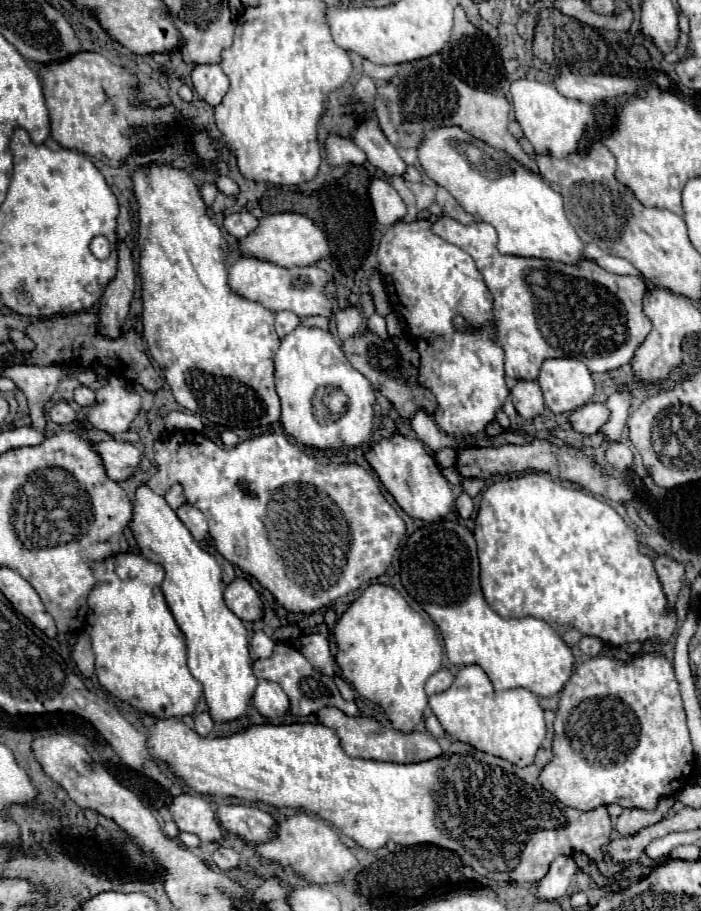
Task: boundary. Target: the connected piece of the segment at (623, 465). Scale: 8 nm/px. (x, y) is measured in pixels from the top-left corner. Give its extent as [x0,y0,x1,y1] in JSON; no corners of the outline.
[606,442,634,472]

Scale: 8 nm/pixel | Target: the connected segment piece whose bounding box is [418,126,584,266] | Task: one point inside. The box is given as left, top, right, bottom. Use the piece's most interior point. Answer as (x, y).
(528, 214)

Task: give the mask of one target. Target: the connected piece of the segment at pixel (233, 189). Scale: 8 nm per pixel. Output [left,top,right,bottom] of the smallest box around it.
[216,176,238,196]

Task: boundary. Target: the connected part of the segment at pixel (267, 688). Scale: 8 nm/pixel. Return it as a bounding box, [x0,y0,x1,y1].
[252,680,290,720]

